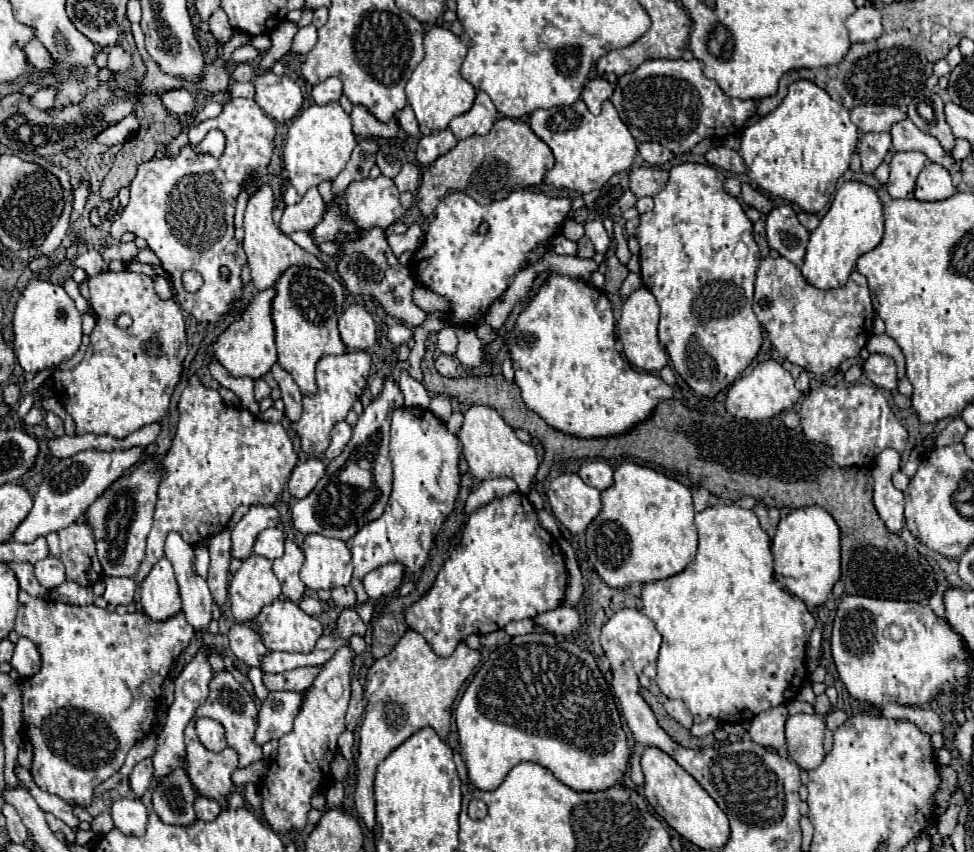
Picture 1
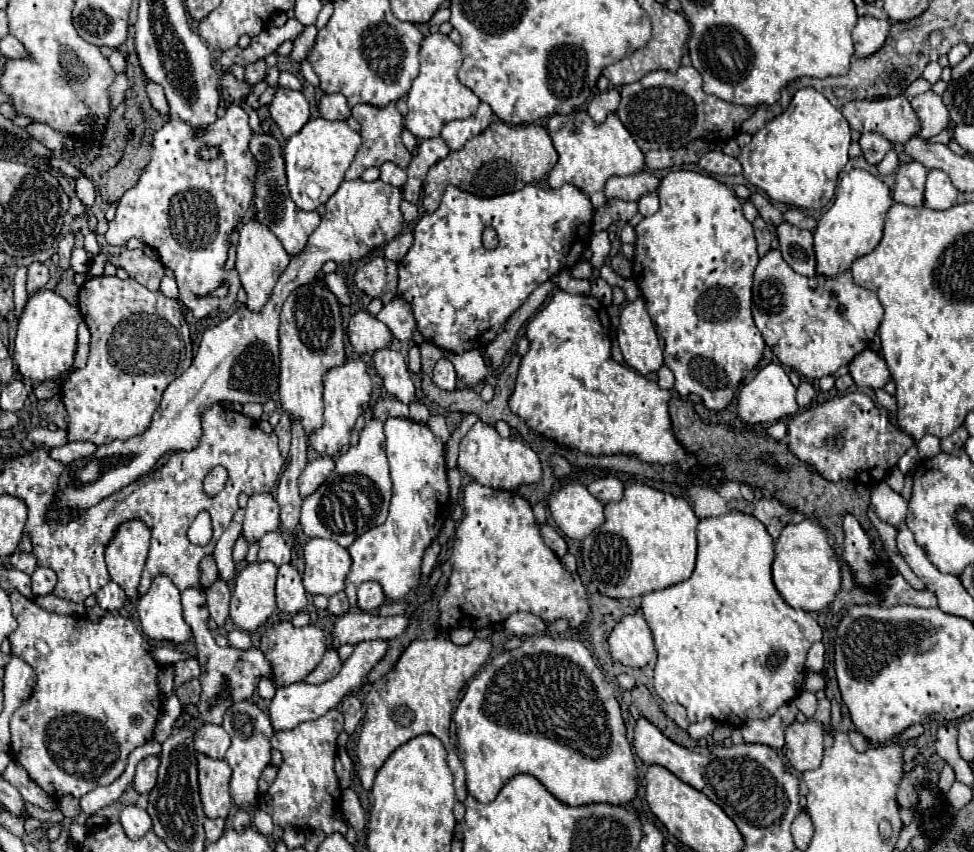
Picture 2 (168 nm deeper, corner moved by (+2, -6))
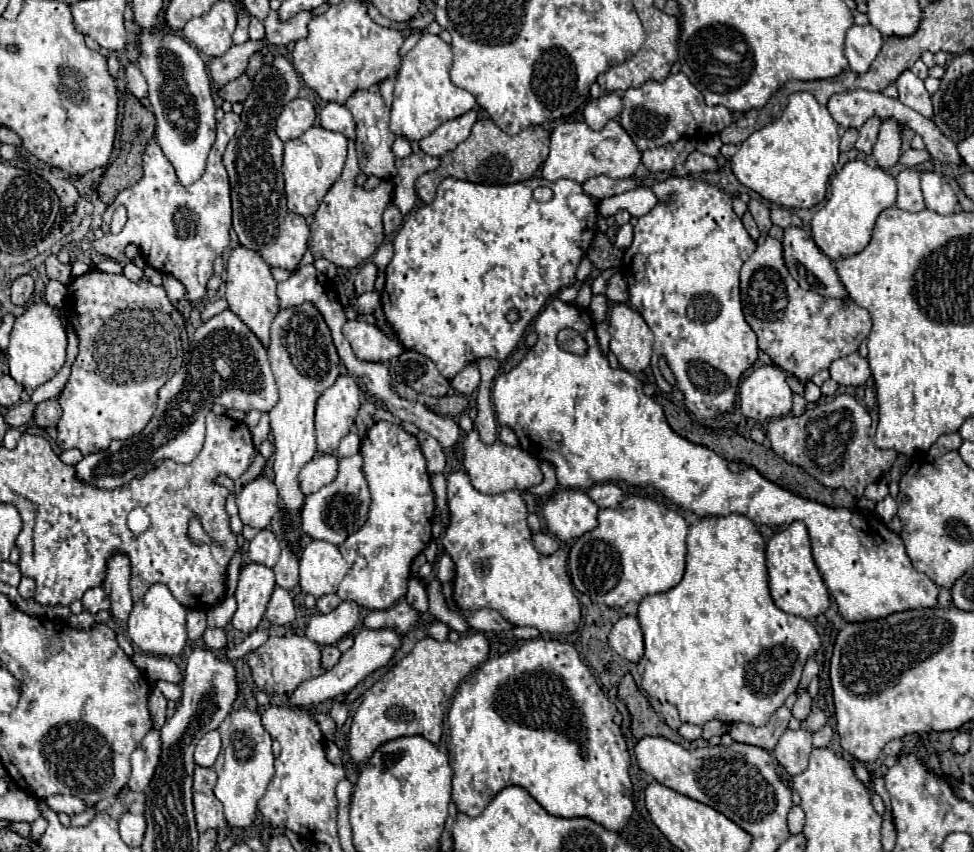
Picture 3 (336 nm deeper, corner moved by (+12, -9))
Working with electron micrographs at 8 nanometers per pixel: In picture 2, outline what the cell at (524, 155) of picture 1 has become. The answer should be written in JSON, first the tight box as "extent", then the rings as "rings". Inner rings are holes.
{"extent":[422,121,558,213],"rings":[[[494,121],[484,133],[472,137],[462,149],[452,151],[446,159],[436,163],[424,181],[422,205],[428,213],[436,211],[444,189],[456,185],[480,197],[494,197],[510,191],[518,191],[528,183],[538,183],[558,161],[558,153],[544,125],[506,125]]]}

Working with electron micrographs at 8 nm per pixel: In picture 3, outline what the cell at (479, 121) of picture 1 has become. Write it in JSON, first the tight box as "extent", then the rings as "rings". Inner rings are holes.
{"extent":[420,110,478,158],"rings":[[[470,110],[464,116],[458,116],[454,120],[440,124],[430,136],[420,140],[422,152],[436,156],[436,158],[442,158],[446,152],[454,150],[460,142],[464,142],[470,136],[472,126],[476,124],[476,116],[478,116],[478,112]]]}

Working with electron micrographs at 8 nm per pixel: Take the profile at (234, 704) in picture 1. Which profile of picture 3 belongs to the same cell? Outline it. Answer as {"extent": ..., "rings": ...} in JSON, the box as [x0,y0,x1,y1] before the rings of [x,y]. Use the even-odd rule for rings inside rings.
{"extent":[214,708,274,826],"rings":[[[238,708],[218,728],[222,736],[222,750],[214,764],[218,784],[214,788],[216,798],[224,806],[224,816],[230,826],[250,826],[256,818],[256,802],[264,796],[270,778],[274,776],[272,738],[260,724],[260,714],[248,708]]]}

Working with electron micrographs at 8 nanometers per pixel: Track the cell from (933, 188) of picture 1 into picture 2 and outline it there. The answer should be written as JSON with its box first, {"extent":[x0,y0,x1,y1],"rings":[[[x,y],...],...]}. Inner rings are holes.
{"extent":[924,169,958,211],"rings":[[[940,169],[928,171],[924,205],[928,209],[944,211],[944,209],[954,207],[956,203],[958,203],[958,189],[952,185],[950,177],[944,171],[940,171]]]}

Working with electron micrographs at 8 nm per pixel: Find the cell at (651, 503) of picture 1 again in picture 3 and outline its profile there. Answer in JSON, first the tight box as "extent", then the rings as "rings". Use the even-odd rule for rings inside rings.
{"extent":[570,496,686,606],"rings":[[[628,496],[620,502],[618,508],[604,508],[598,512],[598,528],[586,532],[576,540],[570,550],[570,578],[576,590],[590,596],[594,604],[606,606],[624,606],[626,602],[640,602],[648,594],[658,594],[674,588],[684,576],[686,562],[686,520],[676,512],[664,506],[662,502]]]}

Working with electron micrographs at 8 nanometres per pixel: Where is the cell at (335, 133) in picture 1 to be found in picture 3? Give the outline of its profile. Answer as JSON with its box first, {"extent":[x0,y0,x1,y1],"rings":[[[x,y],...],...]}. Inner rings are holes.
{"extent":[282,126,348,216],"rings":[[[312,126],[300,138],[284,143],[284,164],[282,164],[284,190],[288,208],[294,214],[310,216],[318,210],[322,196],[330,190],[330,184],[334,184],[334,180],[338,180],[338,176],[342,174],[346,150],[348,150],[346,136],[340,132],[330,132],[322,126]]]}

